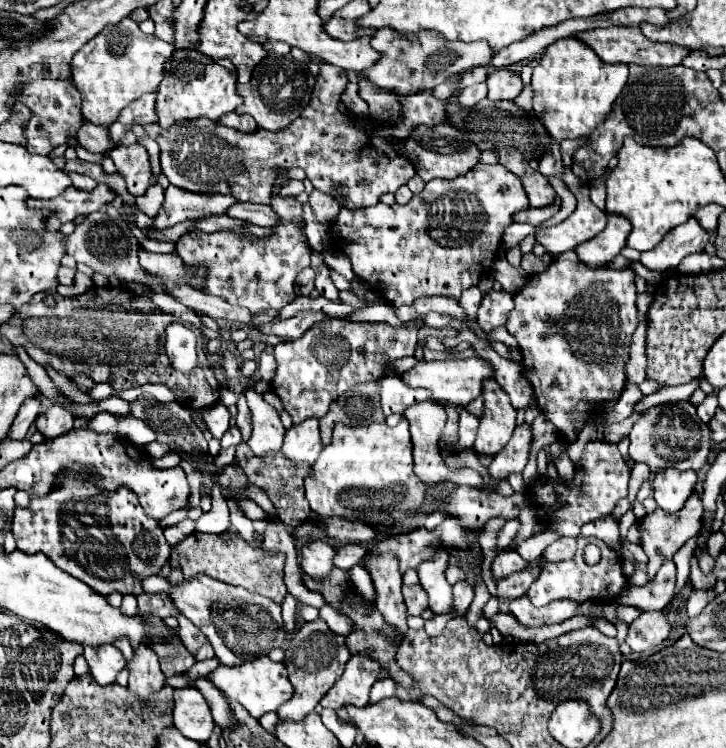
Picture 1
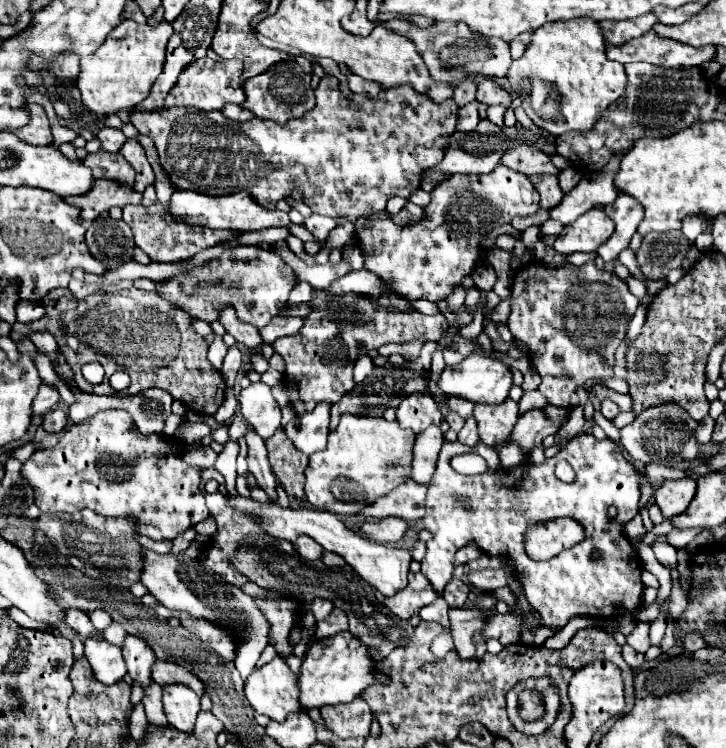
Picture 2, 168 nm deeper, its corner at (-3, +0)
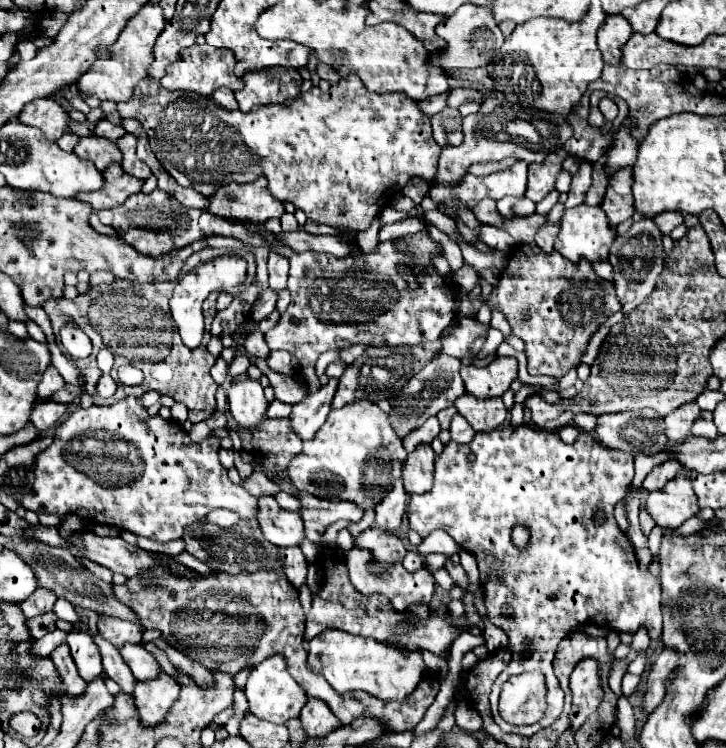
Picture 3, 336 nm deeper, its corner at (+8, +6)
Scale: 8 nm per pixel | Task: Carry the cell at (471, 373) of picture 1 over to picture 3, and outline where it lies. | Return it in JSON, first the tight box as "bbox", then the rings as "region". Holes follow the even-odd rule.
{"bbox":[461,356,517,398],"region":[[[495,356],[487,366],[461,366],[461,378],[467,392],[477,398],[503,396],[517,378],[517,358]]]}

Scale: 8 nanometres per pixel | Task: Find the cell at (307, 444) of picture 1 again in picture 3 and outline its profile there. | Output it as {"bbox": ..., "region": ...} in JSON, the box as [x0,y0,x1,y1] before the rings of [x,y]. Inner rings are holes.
{"bbox":[291,378,339,440],"region":[[[331,378],[325,386],[321,386],[315,394],[309,394],[305,400],[293,406],[291,426],[301,436],[301,440],[309,440],[317,434],[317,430],[325,424],[327,414],[331,410],[331,400],[337,390],[339,380]]]}

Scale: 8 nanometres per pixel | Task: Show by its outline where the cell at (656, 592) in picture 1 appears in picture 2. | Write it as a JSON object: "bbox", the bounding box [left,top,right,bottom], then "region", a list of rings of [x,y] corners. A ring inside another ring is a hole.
{"bbox":[652,542,678,570],"region":[[[654,542],[654,544],[652,544],[652,550],[654,550],[658,562],[660,562],[662,566],[666,566],[668,570],[674,570],[674,568],[678,566],[676,548],[672,548],[670,544],[666,544],[666,542]]]}

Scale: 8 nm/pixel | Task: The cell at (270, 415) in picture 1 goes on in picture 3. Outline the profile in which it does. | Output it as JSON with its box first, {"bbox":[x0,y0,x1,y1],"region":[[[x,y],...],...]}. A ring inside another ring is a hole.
{"bbox":[227,378,267,428],"region":[[[245,378],[241,382],[233,382],[227,390],[227,400],[231,416],[239,426],[253,428],[265,418],[267,400],[263,396],[263,386],[259,380]]]}

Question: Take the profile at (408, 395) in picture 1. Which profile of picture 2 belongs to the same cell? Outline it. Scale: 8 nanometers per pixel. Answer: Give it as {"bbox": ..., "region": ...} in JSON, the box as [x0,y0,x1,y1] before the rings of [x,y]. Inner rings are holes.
{"bbox":[396,392,442,432],"region":[[[414,392],[406,394],[396,408],[396,420],[402,428],[410,428],[412,432],[422,432],[430,424],[440,424],[442,414],[430,392]]]}

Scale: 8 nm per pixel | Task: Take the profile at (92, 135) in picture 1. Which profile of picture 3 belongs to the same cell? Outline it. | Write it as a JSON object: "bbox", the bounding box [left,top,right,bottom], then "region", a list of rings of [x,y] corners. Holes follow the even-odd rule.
{"bbox":[95,120,125,142],"region":[[[101,120],[101,122],[97,124],[97,128],[95,128],[95,136],[107,138],[107,140],[111,140],[111,142],[115,142],[117,138],[121,138],[123,134],[125,134],[123,126],[111,124],[111,122],[107,122],[107,120]]]}

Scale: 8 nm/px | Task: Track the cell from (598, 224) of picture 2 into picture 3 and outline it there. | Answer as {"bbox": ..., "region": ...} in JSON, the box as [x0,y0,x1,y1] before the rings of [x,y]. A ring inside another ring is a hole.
{"bbox":[555,206,617,264],"region":[[[575,206],[571,210],[565,210],[563,214],[561,232],[557,236],[555,250],[573,264],[577,264],[581,258],[587,258],[589,262],[599,262],[607,260],[609,246],[613,244],[615,236],[617,236],[615,228],[609,226],[609,220],[599,206]]]}

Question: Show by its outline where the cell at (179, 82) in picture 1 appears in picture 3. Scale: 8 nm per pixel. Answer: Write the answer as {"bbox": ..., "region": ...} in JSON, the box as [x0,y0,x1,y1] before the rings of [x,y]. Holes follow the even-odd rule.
{"bbox":[161,44,243,96],"region":[[[195,44],[191,48],[181,50],[179,62],[173,62],[173,66],[169,66],[167,74],[161,78],[161,84],[167,90],[187,90],[187,92],[203,94],[203,96],[213,94],[213,90],[217,90],[221,86],[231,88],[231,90],[241,90],[243,82],[241,82],[241,78],[235,76],[233,66],[235,66],[235,55],[231,50],[215,48],[209,44],[203,44],[203,46]]]}

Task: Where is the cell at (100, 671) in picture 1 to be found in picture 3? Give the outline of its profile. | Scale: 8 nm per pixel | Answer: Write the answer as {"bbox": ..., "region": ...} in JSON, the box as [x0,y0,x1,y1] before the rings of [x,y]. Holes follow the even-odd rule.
{"bbox":[67,630,103,682],"region":[[[73,630],[73,632],[67,634],[67,644],[69,644],[71,656],[73,656],[75,664],[77,664],[79,676],[81,676],[85,682],[91,682],[91,680],[95,680],[97,676],[103,674],[101,654],[99,654],[97,646],[93,644],[91,634]]]}

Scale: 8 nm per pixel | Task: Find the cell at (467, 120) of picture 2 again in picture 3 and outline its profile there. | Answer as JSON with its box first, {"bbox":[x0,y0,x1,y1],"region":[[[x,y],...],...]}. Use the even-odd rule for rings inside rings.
{"bbox":[431,108,463,148],"region":[[[445,108],[443,112],[435,114],[431,118],[431,128],[433,128],[433,138],[435,142],[443,148],[449,144],[461,144],[463,142],[463,126],[461,126],[461,114],[459,110]]]}

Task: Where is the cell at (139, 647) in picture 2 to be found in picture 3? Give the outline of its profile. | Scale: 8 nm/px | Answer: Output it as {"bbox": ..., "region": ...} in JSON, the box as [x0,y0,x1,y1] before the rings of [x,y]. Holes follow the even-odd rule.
{"bbox":[97,614,143,648],"region":[[[105,614],[99,616],[97,628],[99,628],[99,634],[105,640],[109,640],[115,648],[121,648],[125,642],[141,642],[141,634],[143,634],[141,624],[111,618],[111,616],[105,616]]]}

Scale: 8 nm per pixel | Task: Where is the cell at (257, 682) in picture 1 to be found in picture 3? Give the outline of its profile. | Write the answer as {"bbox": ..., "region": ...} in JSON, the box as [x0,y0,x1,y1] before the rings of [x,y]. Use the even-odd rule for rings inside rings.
{"bbox":[245,654,307,724],"region":[[[275,654],[263,660],[259,666],[251,668],[247,686],[245,686],[245,696],[249,702],[249,712],[273,724],[285,724],[291,718],[299,718],[299,712],[307,702],[305,690],[301,690],[301,686],[285,670],[285,658],[281,658],[281,654]]]}

